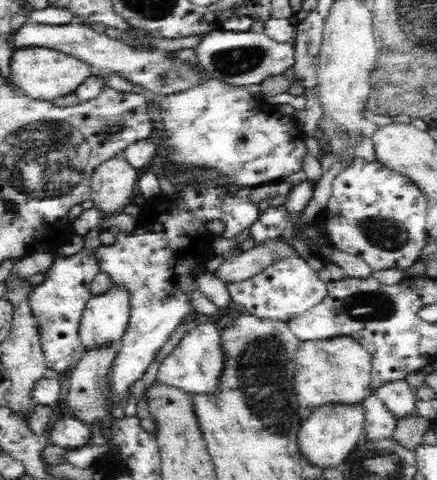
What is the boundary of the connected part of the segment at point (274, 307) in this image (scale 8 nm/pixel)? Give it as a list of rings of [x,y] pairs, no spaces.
[[[299,256],[282,259],[276,265],[259,274],[255,279],[238,281],[226,285],[232,303],[244,307],[248,314],[271,320],[290,321],[306,313],[327,295],[327,283],[320,280],[318,271],[314,271]]]

